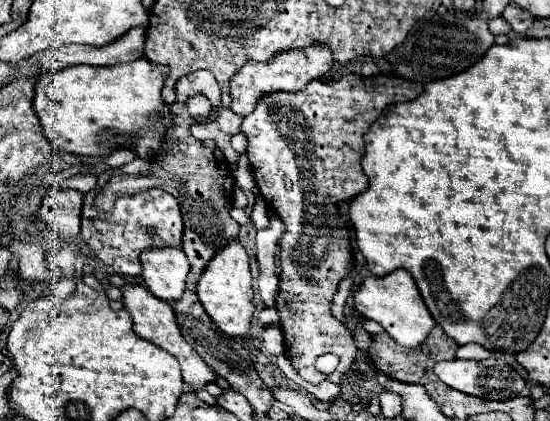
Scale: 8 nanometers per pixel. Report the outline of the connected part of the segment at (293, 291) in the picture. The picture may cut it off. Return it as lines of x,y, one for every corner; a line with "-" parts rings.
349,74
333,82
311,80
305,90
299,92
271,92
259,98
255,110
245,116
241,132
247,136
247,158
253,168
253,176
259,192
263,194
267,206
285,222
285,234
279,242
279,290
275,298
275,308
279,312
279,324
285,336
285,354
293,362
297,374
309,384
319,384
325,376
315,368
315,358
333,352
341,358
337,370
327,376
331,382
343,386
347,376
355,374
357,348
353,344
351,332
345,322
339,322
331,314
333,296
339,282
347,276
351,266
351,244
347,226
337,210
341,200
349,202
367,188
367,176
361,168
361,158
365,156
363,134
381,116
381,112
397,102
407,102
423,92
419,82
405,82
403,78
377,74
359,76

